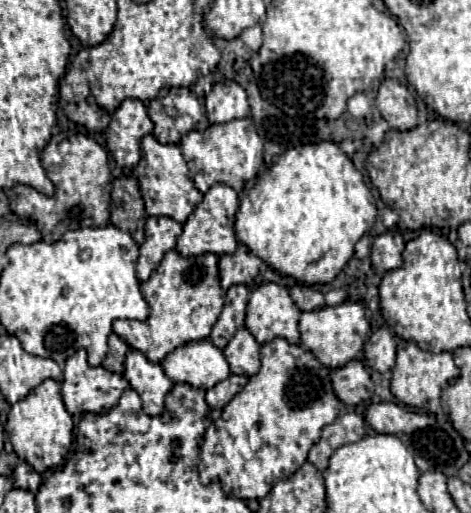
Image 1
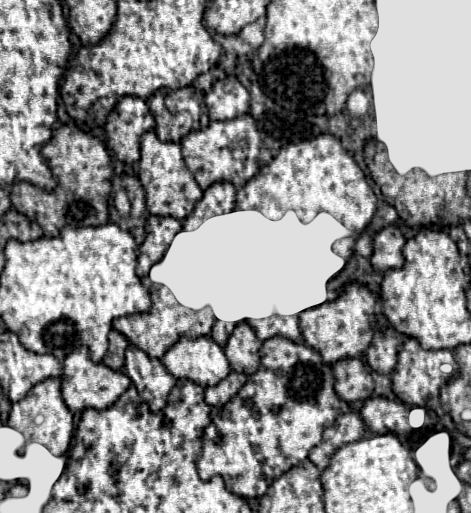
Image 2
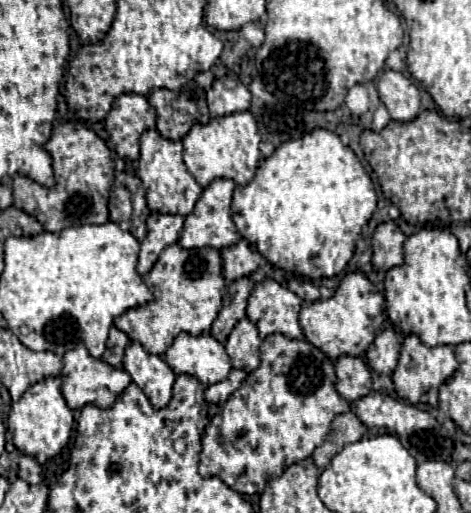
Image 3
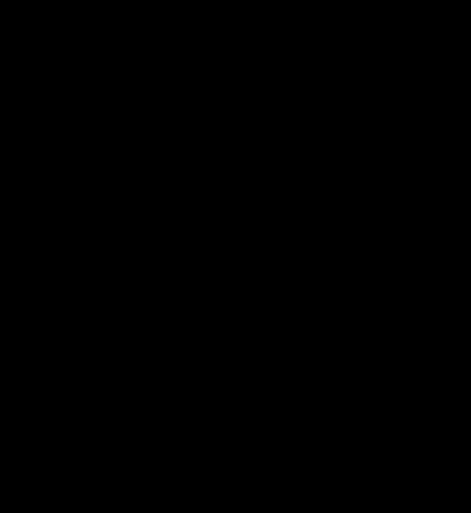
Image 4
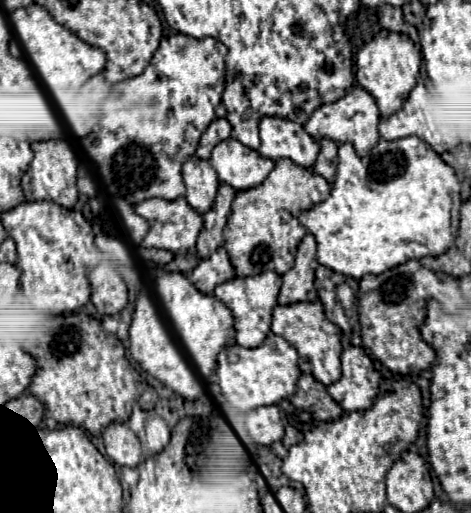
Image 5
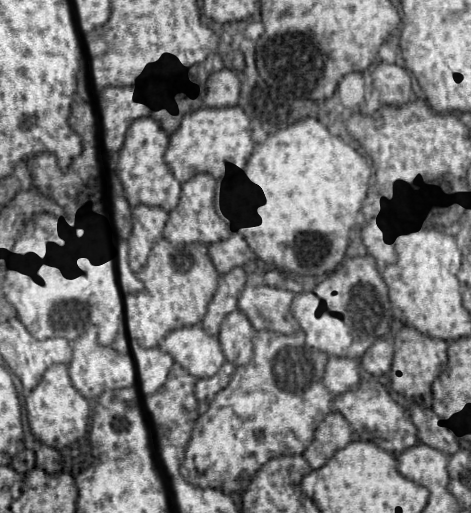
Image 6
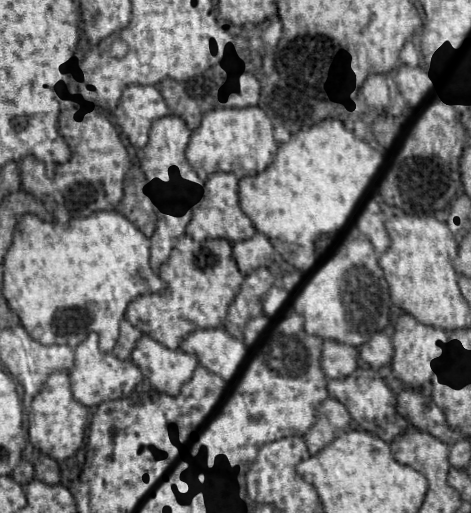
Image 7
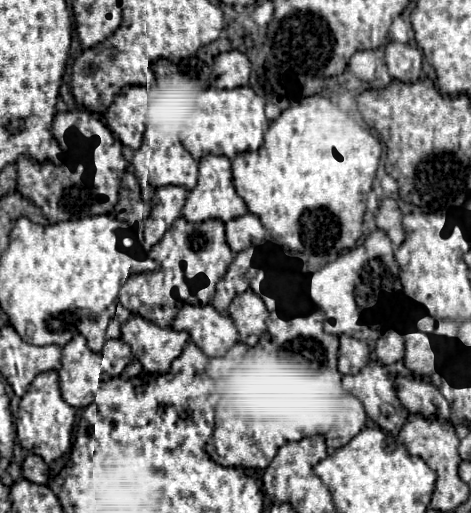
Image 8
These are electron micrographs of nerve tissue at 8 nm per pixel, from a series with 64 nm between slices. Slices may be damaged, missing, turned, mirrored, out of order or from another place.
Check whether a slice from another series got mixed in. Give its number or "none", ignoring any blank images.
none

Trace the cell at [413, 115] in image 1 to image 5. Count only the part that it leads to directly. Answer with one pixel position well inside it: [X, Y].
[120, 443]

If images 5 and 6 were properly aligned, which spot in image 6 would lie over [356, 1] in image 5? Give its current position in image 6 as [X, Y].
[77, 484]

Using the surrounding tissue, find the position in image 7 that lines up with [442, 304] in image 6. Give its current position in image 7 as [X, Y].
[440, 296]

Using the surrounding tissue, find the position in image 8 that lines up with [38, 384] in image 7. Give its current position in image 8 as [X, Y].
[25, 387]

